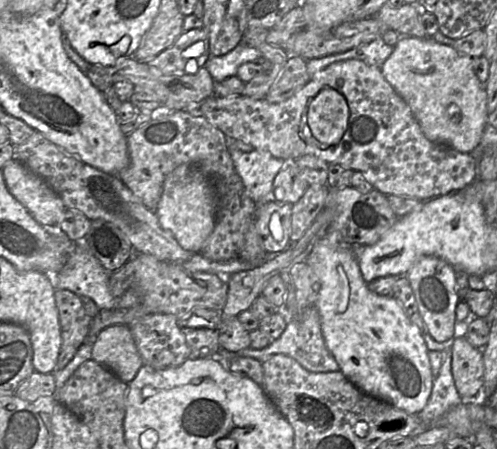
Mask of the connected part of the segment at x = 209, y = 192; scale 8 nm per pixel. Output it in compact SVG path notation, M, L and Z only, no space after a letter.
M178 166L165 178L155 212L161 226L173 234L183 249L200 253L216 223L216 193L210 178L196 167Z

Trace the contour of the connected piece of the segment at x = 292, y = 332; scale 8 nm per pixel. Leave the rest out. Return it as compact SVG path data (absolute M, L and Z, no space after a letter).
M310 305L303 309L298 315L291 315L287 318L287 326L279 338L272 341L271 344L262 349L252 347L243 349L239 352L229 352L220 349L217 358L222 361L228 361L235 356L244 356L255 358L261 363L276 354L284 354L295 359L307 371L320 373L338 371L339 365L333 355L329 352L323 338L320 316L315 305Z

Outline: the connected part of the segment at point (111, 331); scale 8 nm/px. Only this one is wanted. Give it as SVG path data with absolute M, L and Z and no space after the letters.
M124 324L102 329L93 340L91 357L127 384L143 365L131 330Z

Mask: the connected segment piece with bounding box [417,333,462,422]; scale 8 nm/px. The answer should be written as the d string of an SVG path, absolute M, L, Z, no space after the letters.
M422 333L427 348L441 351L442 364L438 375L433 380L432 389L425 407L417 413L423 422L438 419L451 408L459 405L462 400L456 390L451 371L451 346L454 339L446 342L435 341L430 334Z

